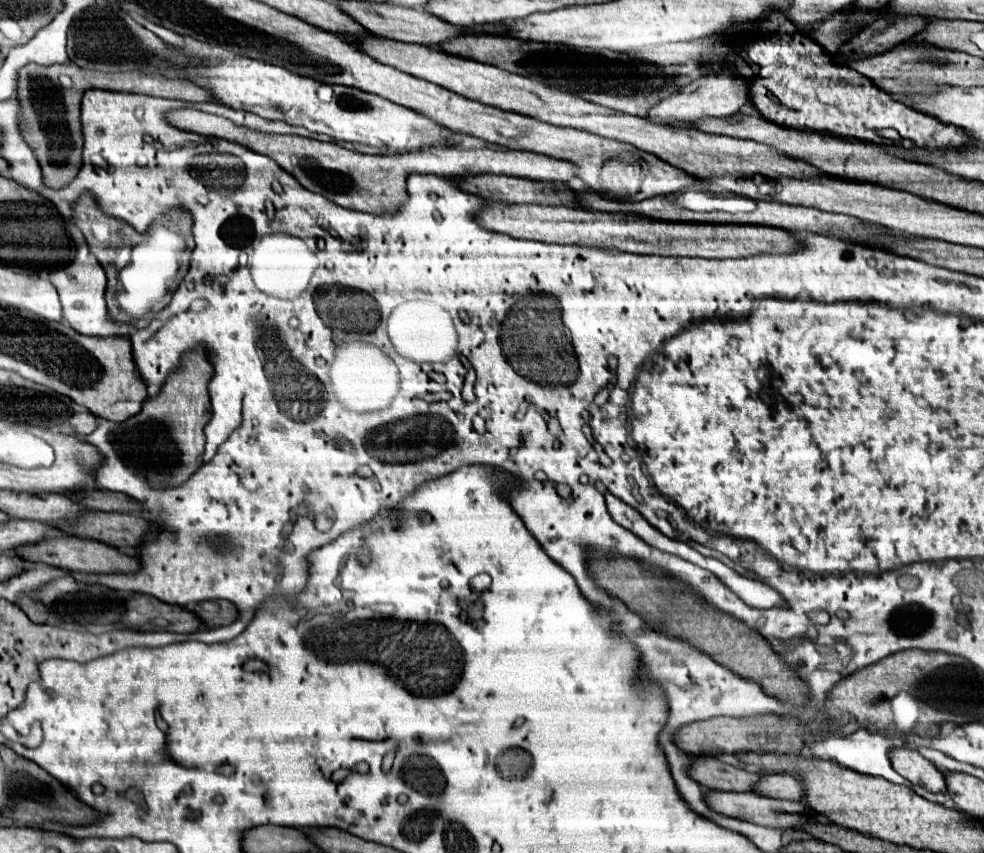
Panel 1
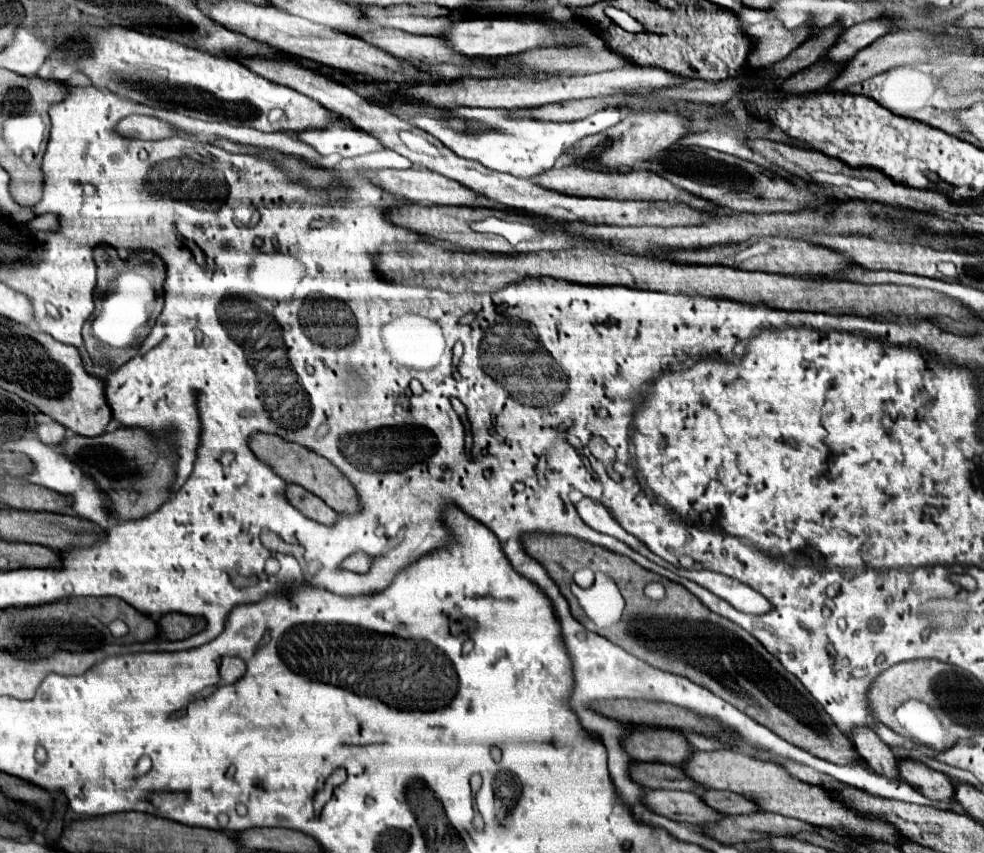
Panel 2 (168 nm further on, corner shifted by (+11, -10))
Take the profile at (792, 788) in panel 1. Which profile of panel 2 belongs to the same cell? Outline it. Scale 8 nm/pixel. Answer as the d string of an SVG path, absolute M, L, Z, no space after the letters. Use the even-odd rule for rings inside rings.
M706 789L700 799L712 807L714 811L722 813L722 815L738 815L738 813L752 813L752 811L758 811L758 807L744 799L742 795L738 793L732 793L732 791L714 791L714 789Z

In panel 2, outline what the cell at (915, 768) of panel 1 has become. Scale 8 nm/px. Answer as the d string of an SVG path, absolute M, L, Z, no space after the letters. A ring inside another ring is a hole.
M856 727L856 731L852 731L852 741L858 755L872 771L886 777L898 777L898 759L872 729Z

